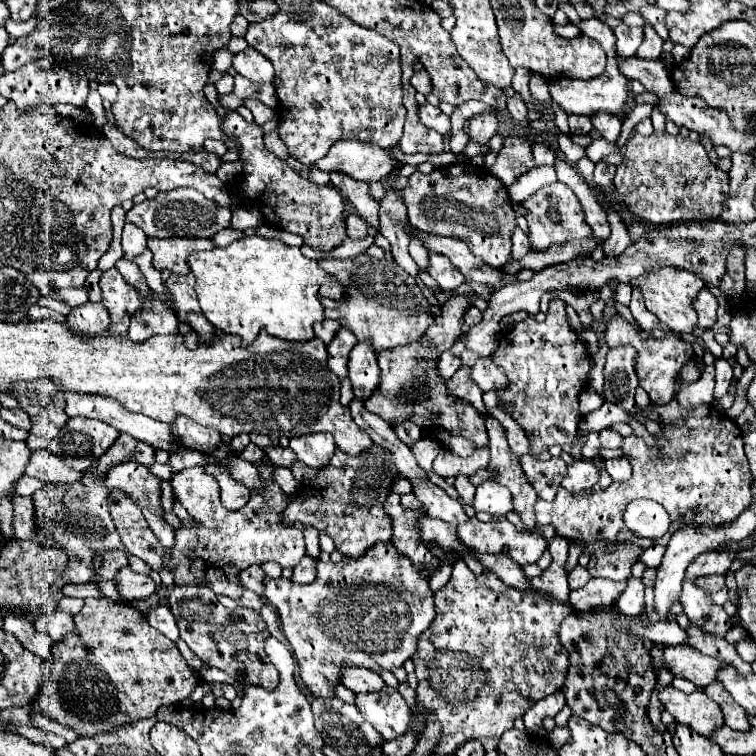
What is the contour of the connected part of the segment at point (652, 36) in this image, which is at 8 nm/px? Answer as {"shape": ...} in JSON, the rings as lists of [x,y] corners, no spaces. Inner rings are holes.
{"shape":[[[645,23],[645,41],[639,47],[639,57],[647,57],[647,59],[659,59],[661,57],[661,45],[663,39],[657,35],[657,31],[653,29],[651,23]]]}

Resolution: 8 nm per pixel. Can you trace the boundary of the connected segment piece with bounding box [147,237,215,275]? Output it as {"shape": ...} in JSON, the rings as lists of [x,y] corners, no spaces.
{"shape":[[[167,237],[149,239],[149,249],[153,251],[153,265],[157,269],[169,269],[179,275],[189,273],[189,255],[201,249],[213,249],[213,239],[189,239],[189,237]]]}

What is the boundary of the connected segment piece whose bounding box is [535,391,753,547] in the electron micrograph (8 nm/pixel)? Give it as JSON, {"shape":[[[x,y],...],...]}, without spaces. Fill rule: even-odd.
{"shape":[[[677,391],[675,397],[665,403],[665,405],[647,405],[645,409],[651,409],[655,413],[659,413],[659,425],[661,429],[651,435],[655,441],[655,447],[649,447],[645,443],[643,437],[637,435],[627,435],[623,439],[623,453],[625,457],[631,461],[633,465],[633,475],[631,479],[623,481],[623,483],[611,483],[607,489],[601,491],[585,491],[585,493],[571,493],[565,487],[557,487],[557,495],[553,501],[543,501],[537,499],[535,503],[535,515],[537,515],[537,523],[539,525],[553,525],[555,531],[567,539],[583,539],[583,541],[595,541],[595,539],[607,539],[607,541],[625,541],[625,543],[633,543],[637,547],[649,547],[653,543],[659,545],[667,545],[669,537],[679,529],[679,527],[725,527],[727,523],[731,525],[747,507],[751,507],[751,471],[749,471],[749,463],[743,451],[743,437],[739,427],[723,413],[719,413],[715,407],[703,403],[699,407],[693,409],[685,409],[679,401],[677,401]],[[639,497],[647,497],[653,499],[657,503],[661,503],[665,507],[665,511],[671,515],[671,527],[669,531],[659,537],[659,539],[643,539],[643,537],[635,537],[623,523],[623,511],[627,507],[627,503],[631,503],[633,499]]]}

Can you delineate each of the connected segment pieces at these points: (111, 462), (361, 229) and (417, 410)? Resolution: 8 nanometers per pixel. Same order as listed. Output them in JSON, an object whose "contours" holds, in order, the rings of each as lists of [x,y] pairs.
{"contours":[[[[119,433],[117,441],[109,447],[109,451],[97,459],[97,467],[95,467],[93,475],[95,475],[95,479],[105,479],[105,475],[111,467],[127,463],[127,461],[137,461],[137,463],[149,467],[155,463],[155,449],[147,447],[147,443],[137,441],[127,433]]],[[[351,213],[347,219],[345,219],[345,225],[347,225],[347,237],[351,239],[361,239],[367,235],[367,225],[363,223],[363,219],[359,219],[359,215]]],[[[411,343],[407,347],[397,347],[395,351],[377,353],[379,369],[381,369],[381,383],[379,383],[379,391],[375,391],[375,395],[371,395],[371,399],[365,401],[365,407],[371,413],[377,413],[387,423],[403,421],[405,417],[409,417],[423,429],[423,427],[429,427],[431,421],[433,423],[437,421],[451,435],[461,435],[469,439],[477,449],[485,447],[487,445],[487,427],[485,427],[487,415],[479,413],[469,403],[463,403],[447,395],[445,383],[439,381],[439,377],[435,375],[437,361],[435,359],[425,361],[431,357],[433,357],[433,349],[423,347],[421,343]]]]}

